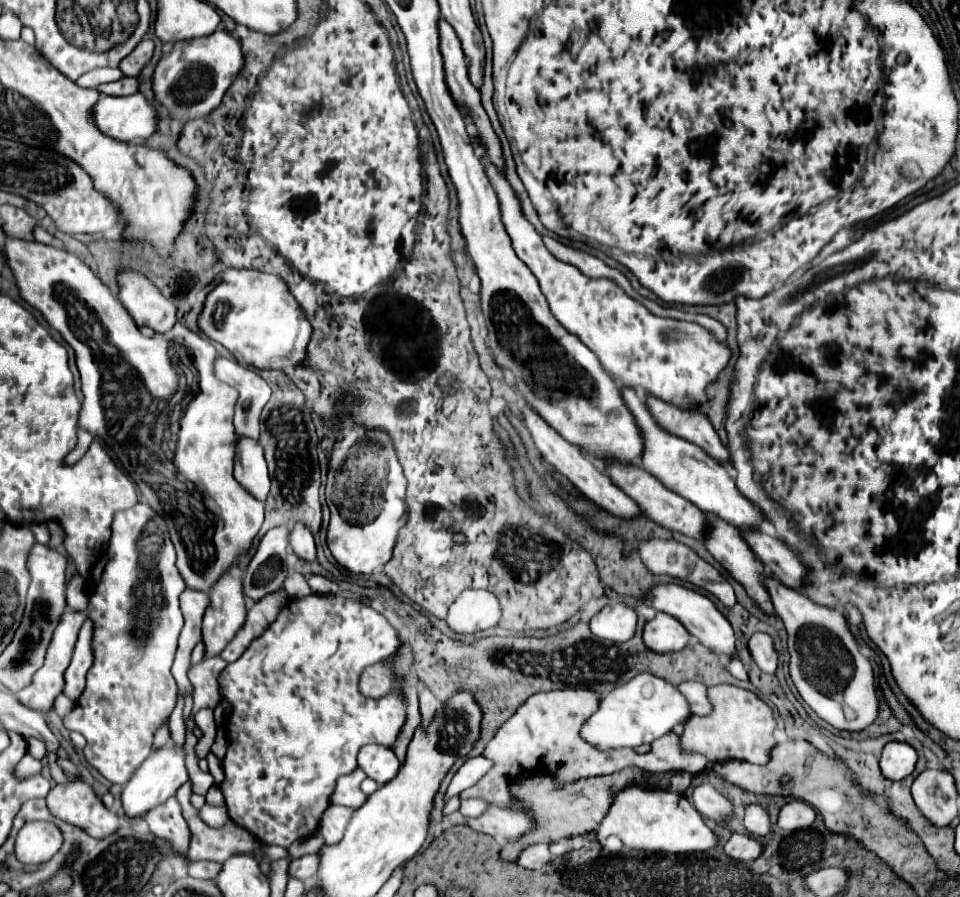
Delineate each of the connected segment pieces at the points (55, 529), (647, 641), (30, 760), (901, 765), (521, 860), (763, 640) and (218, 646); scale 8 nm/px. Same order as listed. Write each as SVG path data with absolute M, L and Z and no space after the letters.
M56 521L48 522L47 526L50 531L50 541L46 543L46 547L56 549L56 547L62 543L62 539L64 539L64 529L62 529L62 525L56 523Z
M656 613L656 617L644 625L642 639L644 645L656 653L674 653L688 645L690 633L672 615Z
M24 755L20 759L20 763L17 764L15 768L15 775L19 780L25 777L30 777L30 775L38 775L42 771L42 763L38 759L34 759L32 755Z
M890 741L884 745L882 757L880 757L880 769L884 777L892 781L900 781L914 771L914 765L916 765L914 747L902 741Z
M536 843L536 845L528 845L520 855L518 855L518 865L526 867L526 869L540 869L540 865L546 865L548 861L552 861L552 855L548 851L546 843Z
M754 633L748 649L756 661L756 665L764 671L764 673L774 673L778 667L778 653L774 647L774 641L768 633Z
M228 569L220 581L210 589L210 605L204 615L202 635L206 645L206 657L220 655L228 641L246 621L246 607L242 595L242 581L234 577L234 569Z

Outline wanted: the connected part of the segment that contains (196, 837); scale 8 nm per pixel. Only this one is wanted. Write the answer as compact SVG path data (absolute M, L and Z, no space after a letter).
M186 781L178 793L186 793L186 807L184 817L190 827L190 847L188 857L190 861L208 859L208 861L224 861L224 857L232 853L258 853L260 841L244 831L236 823L226 823L222 827L208 827L200 817L198 809L192 807L192 781Z

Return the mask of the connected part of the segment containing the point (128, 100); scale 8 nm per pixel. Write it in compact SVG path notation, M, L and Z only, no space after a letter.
M134 93L128 97L102 95L102 99L96 103L96 109L94 109L94 121L102 133L126 143L132 143L138 139L146 141L158 131L158 111L142 93Z

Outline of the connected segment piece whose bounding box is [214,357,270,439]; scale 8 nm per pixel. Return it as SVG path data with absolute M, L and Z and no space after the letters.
M216 357L214 375L238 391L238 401L234 407L236 433L258 439L260 411L270 399L268 383L254 369L248 369L228 357Z

